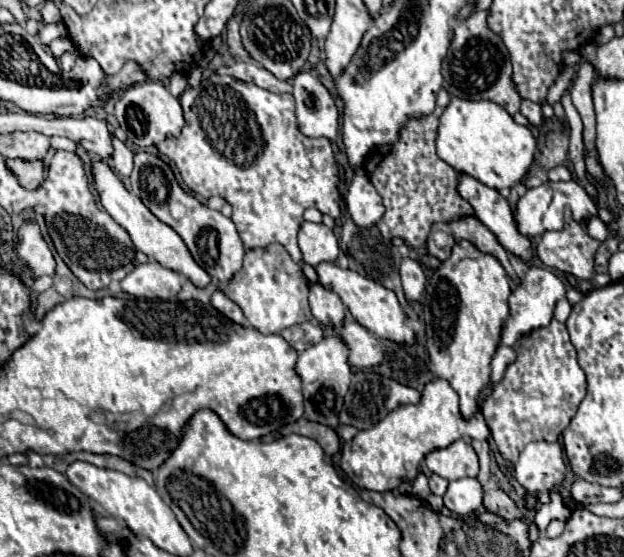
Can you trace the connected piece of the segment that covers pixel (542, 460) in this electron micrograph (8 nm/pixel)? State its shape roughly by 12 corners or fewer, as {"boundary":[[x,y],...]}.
{"boundary":[[530,443],[514,465],[532,495],[558,487],[566,465],[558,443]]}

